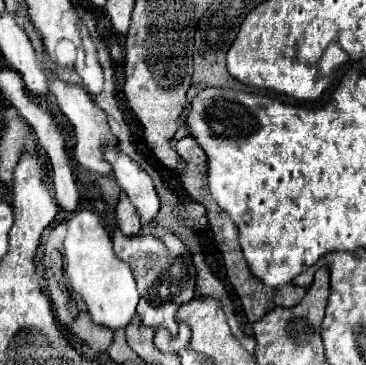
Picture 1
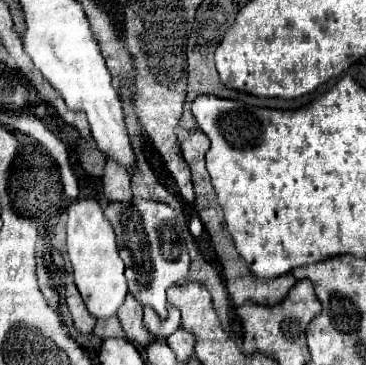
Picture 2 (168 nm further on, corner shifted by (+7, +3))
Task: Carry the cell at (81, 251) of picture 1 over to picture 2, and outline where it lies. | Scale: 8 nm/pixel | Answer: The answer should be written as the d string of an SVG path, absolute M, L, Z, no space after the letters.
M75 200L67 208L67 256L73 266L75 286L91 316L111 318L127 296L127 282L123 276L123 260L119 256L111 224L105 220L101 206L95 200Z

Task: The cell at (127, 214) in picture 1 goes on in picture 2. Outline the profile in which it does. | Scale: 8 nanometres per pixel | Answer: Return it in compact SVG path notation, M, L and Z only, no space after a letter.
M107 160L105 174L103 174L103 188L109 202L121 202L129 204L133 200L131 194L131 176L125 168L119 164L113 164L113 160Z

